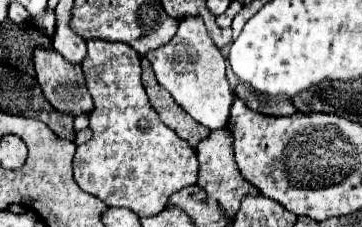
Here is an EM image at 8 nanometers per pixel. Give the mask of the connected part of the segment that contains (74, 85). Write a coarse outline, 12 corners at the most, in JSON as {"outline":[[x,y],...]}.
{"outline":[[35,49],[37,83],[65,115],[91,115],[81,65]]}

